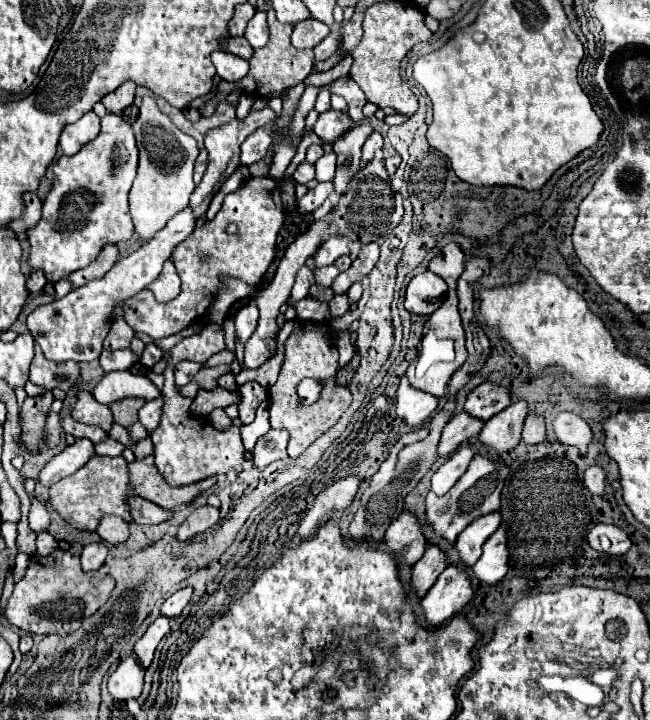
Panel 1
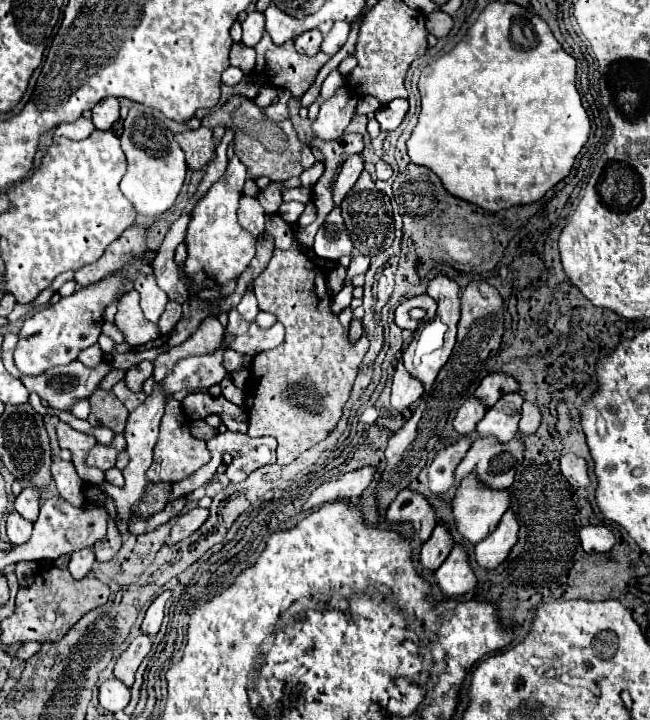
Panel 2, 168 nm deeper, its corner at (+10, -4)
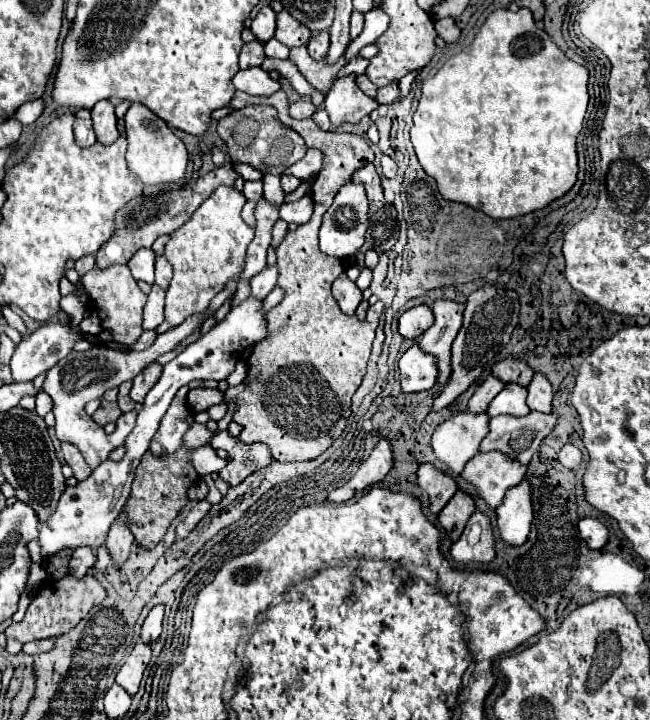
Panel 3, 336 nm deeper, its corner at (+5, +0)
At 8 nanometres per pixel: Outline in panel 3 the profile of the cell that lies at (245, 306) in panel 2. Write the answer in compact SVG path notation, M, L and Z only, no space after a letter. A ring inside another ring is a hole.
M275 266L261 270L261 272L251 280L251 296L263 300L263 298L275 288L275 282L277 282L277 268L275 268Z

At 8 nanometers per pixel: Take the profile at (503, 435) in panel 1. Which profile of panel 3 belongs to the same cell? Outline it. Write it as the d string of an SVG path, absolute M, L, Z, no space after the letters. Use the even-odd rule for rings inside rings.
M507 384L497 396L495 400L489 404L487 408L487 416L499 416L499 414L507 414L507 416L527 416L531 410L525 404L527 398L527 390L523 386L517 384Z

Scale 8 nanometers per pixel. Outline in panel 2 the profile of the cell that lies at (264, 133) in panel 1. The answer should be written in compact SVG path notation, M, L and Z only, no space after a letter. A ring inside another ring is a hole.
M234 156L228 162L226 174L208 190L208 194L196 204L192 212L184 238L188 256L182 264L182 272L188 278L190 294L196 294L202 288L216 288L220 284L226 284L228 280L240 276L254 258L256 238L250 232L246 232L236 218L238 200L242 196L242 186L246 178L246 166L238 160L238 156Z

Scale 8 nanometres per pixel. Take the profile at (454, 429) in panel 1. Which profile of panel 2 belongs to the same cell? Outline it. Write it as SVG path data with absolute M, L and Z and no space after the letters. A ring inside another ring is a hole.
M470 396L458 410L456 418L454 418L454 430L462 436L468 436L476 430L476 424L484 418L486 414L486 406L476 398L476 396Z

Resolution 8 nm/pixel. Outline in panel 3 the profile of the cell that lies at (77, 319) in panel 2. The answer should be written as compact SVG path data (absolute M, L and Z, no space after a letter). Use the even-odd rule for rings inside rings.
M45 322L43 326L39 326L35 332L31 332L25 340L21 340L21 344L15 348L15 354L9 362L11 366L11 374L17 382L31 382L35 380L39 374L47 372L49 368L53 368L59 360L63 360L75 346L75 342L79 342L83 338L83 330L77 326L73 328L71 322Z

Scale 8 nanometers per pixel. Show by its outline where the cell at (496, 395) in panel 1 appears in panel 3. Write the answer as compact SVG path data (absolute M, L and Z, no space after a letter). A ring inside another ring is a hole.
M503 360L497 362L493 366L493 376L499 378L505 384L519 384L519 386L529 386L531 378L533 378L533 370L525 364L525 362L517 362L517 360Z

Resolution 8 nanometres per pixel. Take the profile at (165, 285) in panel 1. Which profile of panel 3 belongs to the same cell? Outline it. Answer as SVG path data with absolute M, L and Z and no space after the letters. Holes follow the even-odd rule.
M153 284L145 304L145 314L143 314L145 330L153 330L163 322L163 306L165 306L165 292L157 284Z

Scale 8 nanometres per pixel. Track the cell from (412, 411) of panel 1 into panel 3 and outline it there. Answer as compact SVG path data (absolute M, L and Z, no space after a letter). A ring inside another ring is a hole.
M413 344L399 360L401 372L401 390L409 392L423 392L433 388L437 380L437 364L435 358L421 352L417 344Z

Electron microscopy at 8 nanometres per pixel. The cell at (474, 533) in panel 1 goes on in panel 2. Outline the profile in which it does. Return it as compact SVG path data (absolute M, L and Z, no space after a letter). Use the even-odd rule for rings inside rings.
M474 474L462 478L460 482L462 486L458 486L456 496L452 500L452 508L454 508L454 518L456 518L456 526L458 532L470 542L470 544L478 544L482 538L486 538L490 532L494 532L494 528L498 526L502 514L506 512L508 504L510 504L510 494L508 490L494 490L482 482L478 482L478 478Z

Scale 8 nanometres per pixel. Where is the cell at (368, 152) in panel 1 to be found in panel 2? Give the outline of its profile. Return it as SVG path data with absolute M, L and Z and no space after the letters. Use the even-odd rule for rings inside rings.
M358 154L358 158L350 158L350 162L346 162L346 166L342 166L342 172L334 184L334 204L338 206L342 202L342 198L346 196L346 192L354 186L354 182L358 180L360 172L362 172L364 164L362 164L362 156Z

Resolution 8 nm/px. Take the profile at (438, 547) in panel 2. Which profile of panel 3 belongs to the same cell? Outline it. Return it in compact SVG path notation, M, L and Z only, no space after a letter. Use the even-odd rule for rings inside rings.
M457 492L449 500L449 504L439 512L439 516L437 516L439 526L447 532L451 542L459 540L459 536L463 534L463 528L473 512L475 512L475 504L473 504L471 496L467 496L465 492Z

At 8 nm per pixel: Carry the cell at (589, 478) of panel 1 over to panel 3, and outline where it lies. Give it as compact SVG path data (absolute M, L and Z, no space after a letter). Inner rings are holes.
M565 444L565 446L561 448L561 452L559 452L559 462L561 462L565 468L569 468L569 470L577 470L579 464L581 464L581 460L583 460L583 454L581 454L581 450L579 450L577 446L573 446L573 444Z

